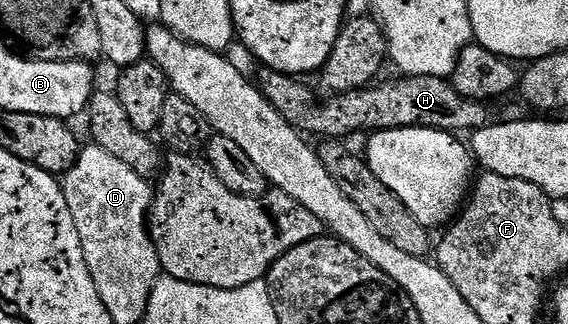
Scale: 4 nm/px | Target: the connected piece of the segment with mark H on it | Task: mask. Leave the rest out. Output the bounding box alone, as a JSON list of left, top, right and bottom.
[256,67,492,141]

